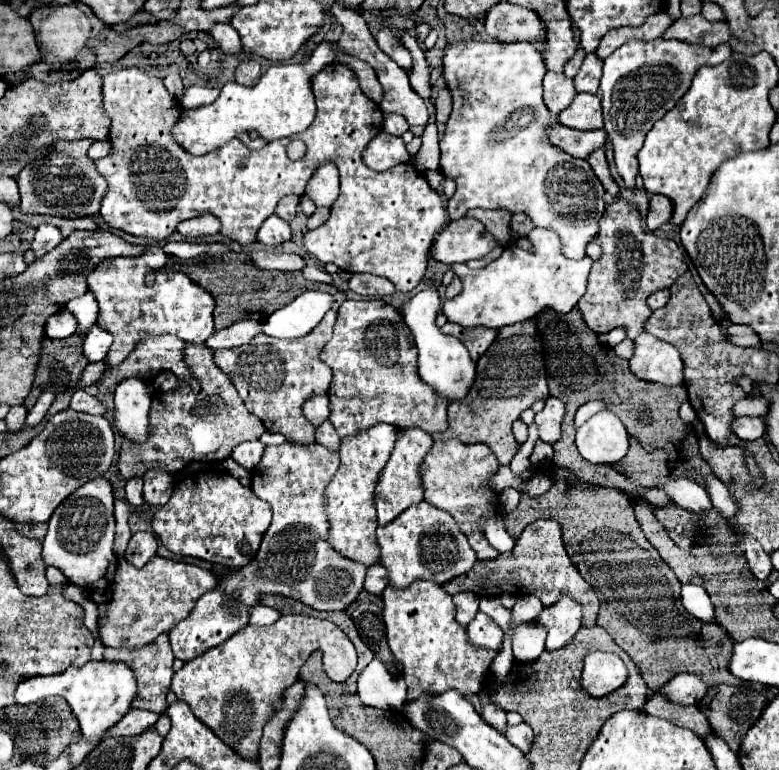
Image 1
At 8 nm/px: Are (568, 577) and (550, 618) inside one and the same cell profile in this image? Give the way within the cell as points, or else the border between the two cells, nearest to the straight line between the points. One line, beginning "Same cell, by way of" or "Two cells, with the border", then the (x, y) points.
Two cells, with the border (544, 606), (552, 606), (563, 593), (572, 595), (583, 606), (582, 627)

